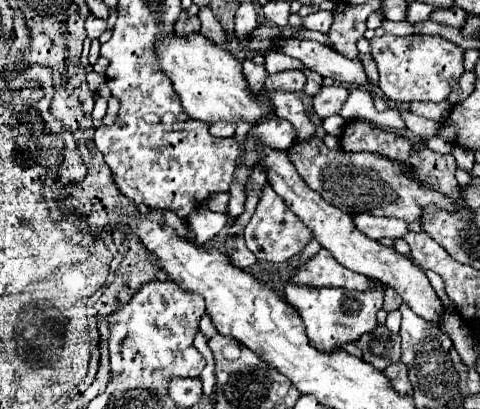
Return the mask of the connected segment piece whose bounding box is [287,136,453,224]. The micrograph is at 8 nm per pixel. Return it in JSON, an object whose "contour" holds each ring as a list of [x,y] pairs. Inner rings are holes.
{"contour":[[[315,136],[307,142],[293,144],[287,150],[287,156],[311,190],[323,196],[323,200],[329,200],[329,204],[333,204],[335,208],[347,212],[365,212],[371,216],[401,218],[409,224],[419,220],[423,212],[421,208],[425,208],[427,204],[453,208],[453,200],[443,196],[439,190],[427,190],[425,186],[421,188],[417,180],[413,180],[403,166],[369,152],[347,154],[341,148],[329,150],[323,144],[323,140]]]}

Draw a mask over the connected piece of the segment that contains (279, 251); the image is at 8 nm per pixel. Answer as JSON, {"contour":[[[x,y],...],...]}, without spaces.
{"contour":[[[265,184],[261,188],[261,196],[257,202],[257,210],[251,216],[247,228],[245,228],[245,242],[247,248],[265,262],[285,262],[293,258],[297,252],[305,248],[305,244],[313,238],[313,232],[299,219],[285,204],[285,200],[271,188],[271,184]]]}

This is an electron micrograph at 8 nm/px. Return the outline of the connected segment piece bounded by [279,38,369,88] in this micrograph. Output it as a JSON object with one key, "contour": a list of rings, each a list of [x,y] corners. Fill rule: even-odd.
{"contour":[[[283,38],[279,44],[279,52],[297,58],[299,62],[303,62],[305,68],[321,74],[323,78],[333,78],[337,82],[353,84],[359,88],[369,86],[367,74],[359,60],[349,60],[339,52],[333,52],[333,48],[323,46],[319,42]]]}

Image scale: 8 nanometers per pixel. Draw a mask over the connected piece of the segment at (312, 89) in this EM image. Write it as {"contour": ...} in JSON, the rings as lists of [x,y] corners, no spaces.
{"contour":[[[303,68],[303,72],[305,72],[305,76],[307,76],[307,82],[305,82],[305,88],[303,88],[303,92],[305,94],[309,94],[309,96],[315,96],[317,92],[319,92],[319,88],[321,88],[321,76],[317,76],[317,74],[309,74],[305,68]]]}

